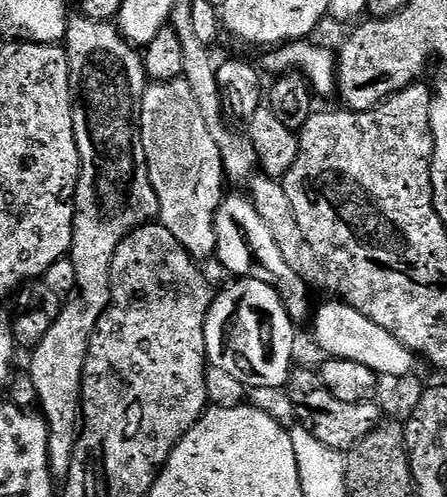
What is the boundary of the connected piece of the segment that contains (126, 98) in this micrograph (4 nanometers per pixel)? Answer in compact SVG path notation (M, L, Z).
M71 18L67 22L64 40L70 66L70 86L74 92L74 136L82 162L74 194L74 232L68 256L72 265L76 265L76 290L63 302L62 312L48 333L29 352L28 364L32 385L36 385L38 394L37 406L48 425L50 474L58 481L65 480L68 469L72 469L72 453L82 429L84 365L86 358L90 356L92 333L97 331L100 317L110 304L110 266L116 253L116 245L120 245L120 241L124 241L128 233L159 218L158 198L148 177L144 145L138 135L136 122L142 95L148 86L142 56L127 42L113 22L77 18Z

